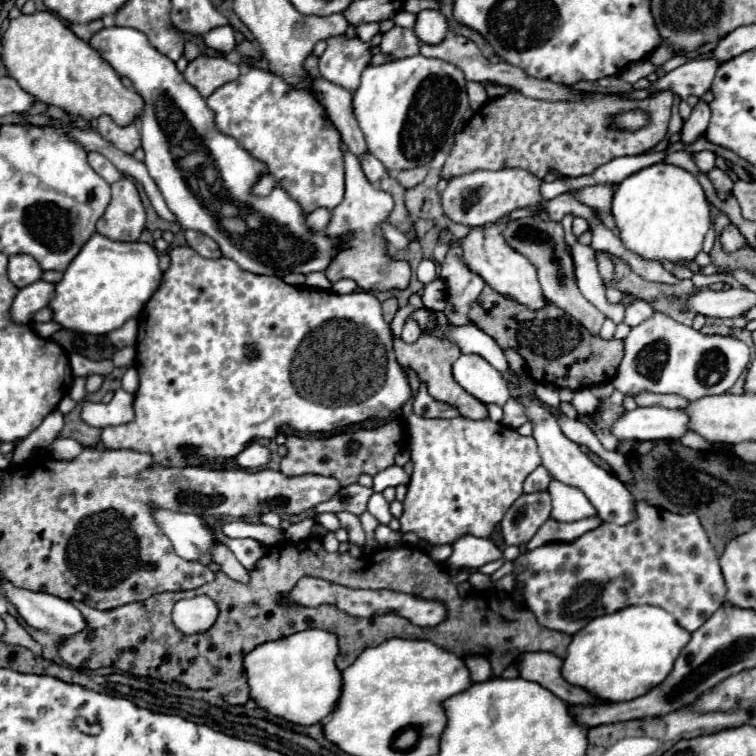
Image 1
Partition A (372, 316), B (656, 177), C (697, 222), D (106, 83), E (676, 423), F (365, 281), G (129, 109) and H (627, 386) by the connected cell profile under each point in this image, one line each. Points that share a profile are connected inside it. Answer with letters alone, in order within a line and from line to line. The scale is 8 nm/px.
A
B C
D G
E
F
H

